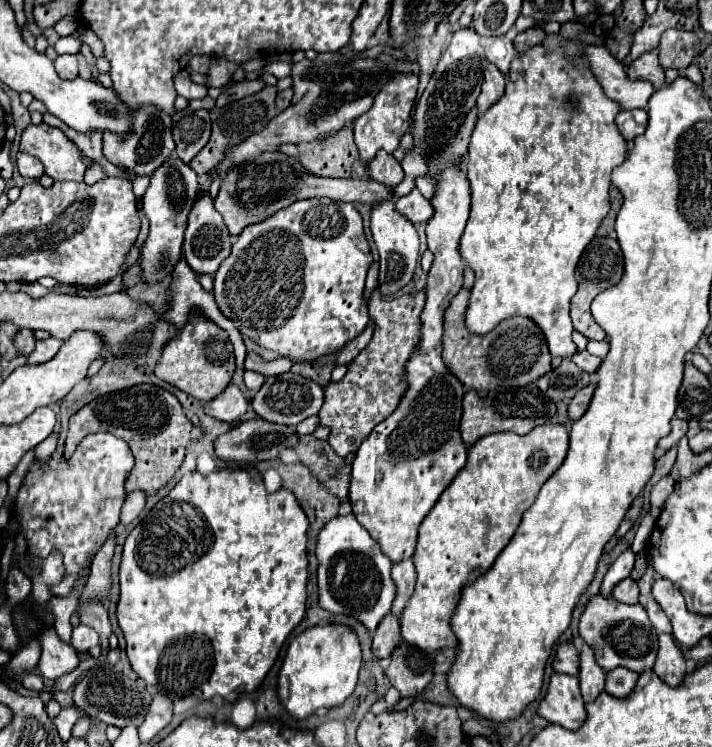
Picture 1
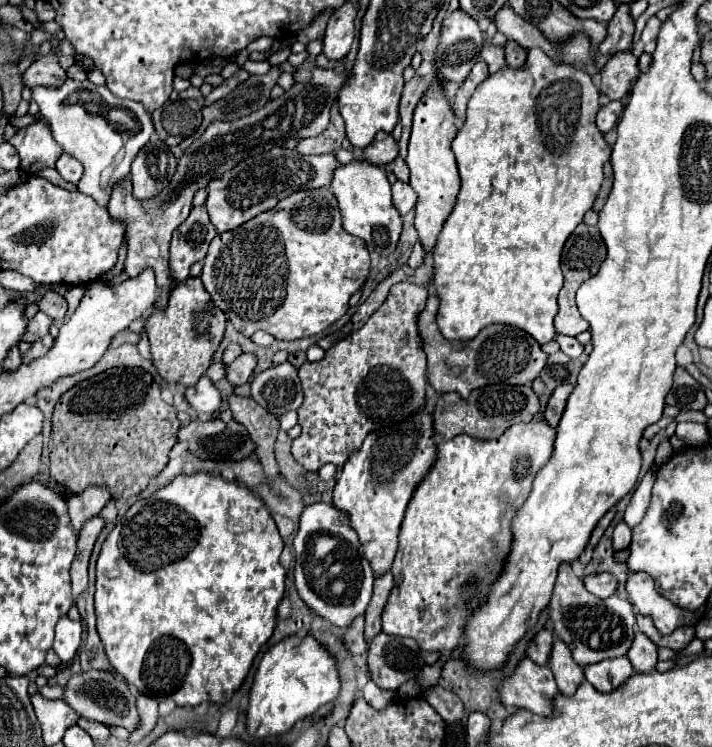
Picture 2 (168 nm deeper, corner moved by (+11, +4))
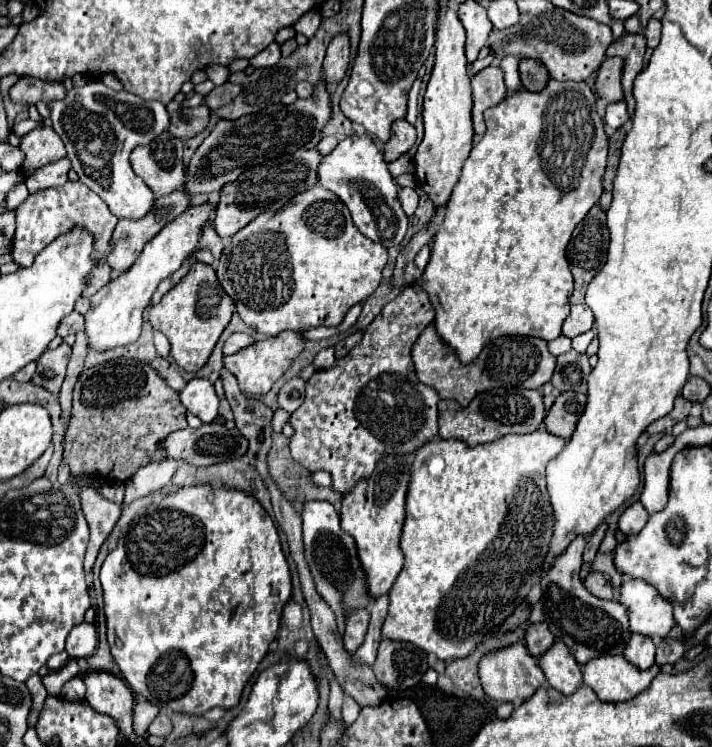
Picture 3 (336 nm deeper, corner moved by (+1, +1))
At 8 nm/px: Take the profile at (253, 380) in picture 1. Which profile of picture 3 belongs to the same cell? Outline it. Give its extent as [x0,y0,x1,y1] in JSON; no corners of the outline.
[225,331,305,397]

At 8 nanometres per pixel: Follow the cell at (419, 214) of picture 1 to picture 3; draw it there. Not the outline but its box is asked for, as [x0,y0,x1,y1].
[399,187,419,217]

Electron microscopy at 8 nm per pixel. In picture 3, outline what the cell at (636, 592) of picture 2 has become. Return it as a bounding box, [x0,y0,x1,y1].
[619,579,675,637]

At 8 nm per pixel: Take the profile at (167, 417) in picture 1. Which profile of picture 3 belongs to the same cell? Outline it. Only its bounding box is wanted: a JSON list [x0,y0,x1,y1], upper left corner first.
[63,359,187,483]

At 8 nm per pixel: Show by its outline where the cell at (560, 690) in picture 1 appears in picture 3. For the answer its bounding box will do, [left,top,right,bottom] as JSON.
[479,643,547,705]

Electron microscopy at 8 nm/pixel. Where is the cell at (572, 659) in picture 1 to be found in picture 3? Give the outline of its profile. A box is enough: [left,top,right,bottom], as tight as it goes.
[525,623,555,657]

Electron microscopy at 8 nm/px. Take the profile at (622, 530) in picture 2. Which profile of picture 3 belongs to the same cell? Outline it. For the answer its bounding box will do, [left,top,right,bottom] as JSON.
[619,501,647,535]

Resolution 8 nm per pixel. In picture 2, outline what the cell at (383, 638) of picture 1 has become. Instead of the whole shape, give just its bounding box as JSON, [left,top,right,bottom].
[343,616,367,654]

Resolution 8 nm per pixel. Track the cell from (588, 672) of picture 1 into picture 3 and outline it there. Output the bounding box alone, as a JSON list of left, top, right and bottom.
[537,641,583,695]

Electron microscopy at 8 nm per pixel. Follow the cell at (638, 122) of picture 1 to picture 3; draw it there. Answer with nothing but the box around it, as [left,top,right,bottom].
[605,101,629,131]

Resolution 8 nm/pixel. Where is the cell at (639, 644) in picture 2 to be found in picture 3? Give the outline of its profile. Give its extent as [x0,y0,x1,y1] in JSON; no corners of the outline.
[623,633,655,669]

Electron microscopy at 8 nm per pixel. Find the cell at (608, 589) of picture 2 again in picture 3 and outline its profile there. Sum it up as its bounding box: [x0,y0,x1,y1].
[585,573,613,599]

